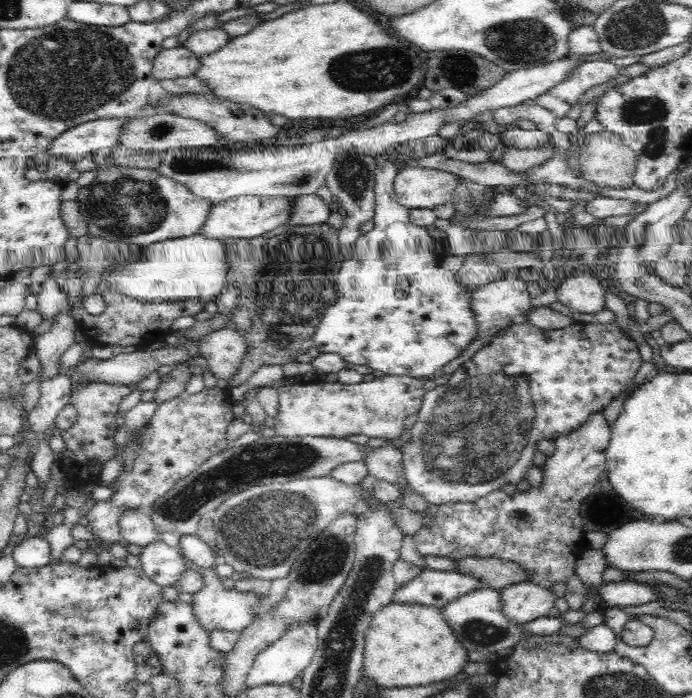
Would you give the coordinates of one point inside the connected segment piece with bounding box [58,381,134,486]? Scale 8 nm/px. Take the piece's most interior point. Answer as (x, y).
(90, 443)

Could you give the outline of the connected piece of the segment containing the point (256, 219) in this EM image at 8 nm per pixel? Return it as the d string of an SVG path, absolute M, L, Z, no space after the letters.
M242 195L212 205L206 223L200 228L200 234L210 239L226 238L255 239L266 232L284 226L293 216L296 197Z

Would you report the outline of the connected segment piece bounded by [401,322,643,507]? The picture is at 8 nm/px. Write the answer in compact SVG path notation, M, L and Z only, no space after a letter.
M529 322L515 323L502 335L492 338L485 347L463 362L450 376L439 381L440 388L437 387L438 381L434 378L424 380L422 388L425 394L420 411L417 413L418 421L410 428L412 438L401 447L406 483L420 494L428 504L437 504L438 507L441 504L453 502L474 502L487 494L500 490L502 486L507 484L517 486L527 476L527 471L532 466L532 459L535 453L539 452L537 448L539 441L554 442L558 436L570 434L570 432L581 428L582 424L585 424L586 420L594 413L603 412L622 389L626 389L629 384L632 384L642 363L638 345L630 337L626 337L616 323L575 322L562 329L541 329L529 324Z

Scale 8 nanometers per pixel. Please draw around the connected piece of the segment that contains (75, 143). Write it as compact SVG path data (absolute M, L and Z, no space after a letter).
M103 118L79 124L62 132L50 143L46 152L51 156L64 157L73 164L98 148L119 144L122 126L127 121L126 118Z

